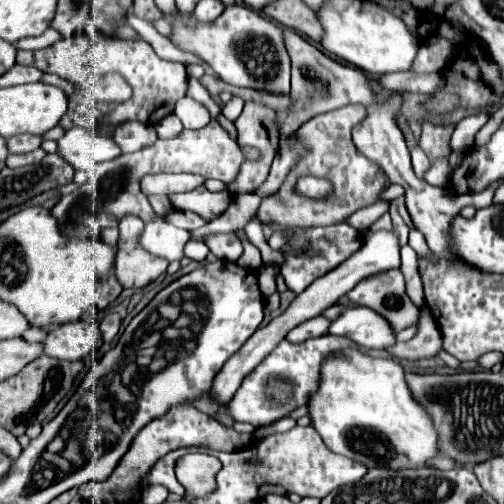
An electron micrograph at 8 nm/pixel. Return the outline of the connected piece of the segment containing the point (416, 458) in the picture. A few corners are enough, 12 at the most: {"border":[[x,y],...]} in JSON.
{"border":[[331,354],[309,398],[331,452],[427,468],[431,414],[397,360]]}

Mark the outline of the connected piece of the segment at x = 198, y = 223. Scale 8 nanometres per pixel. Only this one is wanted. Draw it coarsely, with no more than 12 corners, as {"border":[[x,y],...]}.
{"border":[[175,210],[167,220],[185,230],[197,230],[209,220],[195,212]]}

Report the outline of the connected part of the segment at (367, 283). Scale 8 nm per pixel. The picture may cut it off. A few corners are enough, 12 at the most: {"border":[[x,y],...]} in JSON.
{"border":[[401,270],[361,280],[347,298],[395,334],[419,322]]}

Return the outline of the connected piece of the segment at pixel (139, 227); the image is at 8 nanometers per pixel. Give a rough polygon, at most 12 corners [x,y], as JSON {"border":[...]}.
{"border":[[123,216],[115,278],[145,288],[169,266],[137,246],[143,220]]}

